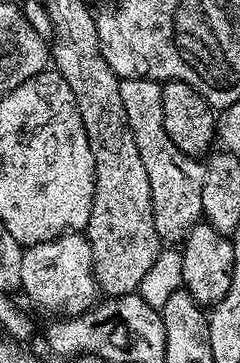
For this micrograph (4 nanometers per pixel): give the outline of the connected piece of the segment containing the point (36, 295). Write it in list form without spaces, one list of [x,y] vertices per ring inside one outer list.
[[[66,232],[53,240],[27,245],[22,254],[22,292],[34,307],[53,312],[56,318],[75,318],[89,311],[97,303],[98,289],[87,235]]]

